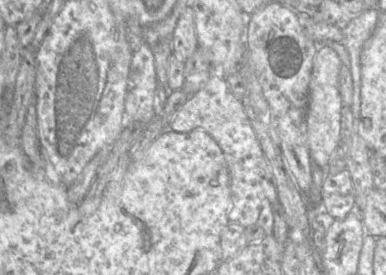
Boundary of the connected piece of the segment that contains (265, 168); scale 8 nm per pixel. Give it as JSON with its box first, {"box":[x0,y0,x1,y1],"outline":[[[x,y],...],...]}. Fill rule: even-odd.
{"box":[168,75,282,228],"outline":[[[211,75],[202,89],[188,97],[187,101],[169,122],[168,129],[179,133],[203,130],[219,145],[223,152],[229,173],[230,209],[228,211],[228,219],[231,223],[237,223],[244,228],[255,225],[260,215],[261,202],[263,199],[268,199],[272,204],[272,208],[274,208],[274,206],[282,206],[278,199],[270,165],[262,151],[241,101],[236,99],[230,92],[225,77]]]}

